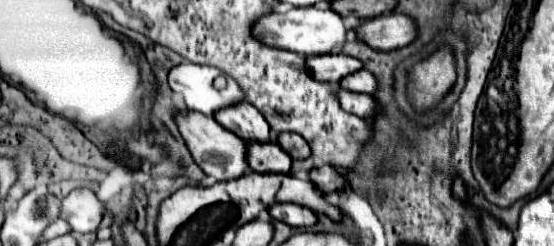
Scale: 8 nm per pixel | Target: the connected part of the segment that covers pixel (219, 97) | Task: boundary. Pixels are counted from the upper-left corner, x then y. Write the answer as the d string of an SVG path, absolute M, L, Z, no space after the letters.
M181 63L169 71L169 87L173 93L179 93L187 105L187 109L203 113L207 117L215 117L217 111L225 107L233 107L237 103L245 101L245 95L239 87L239 83L227 75L225 71L209 65L195 65L195 63Z

